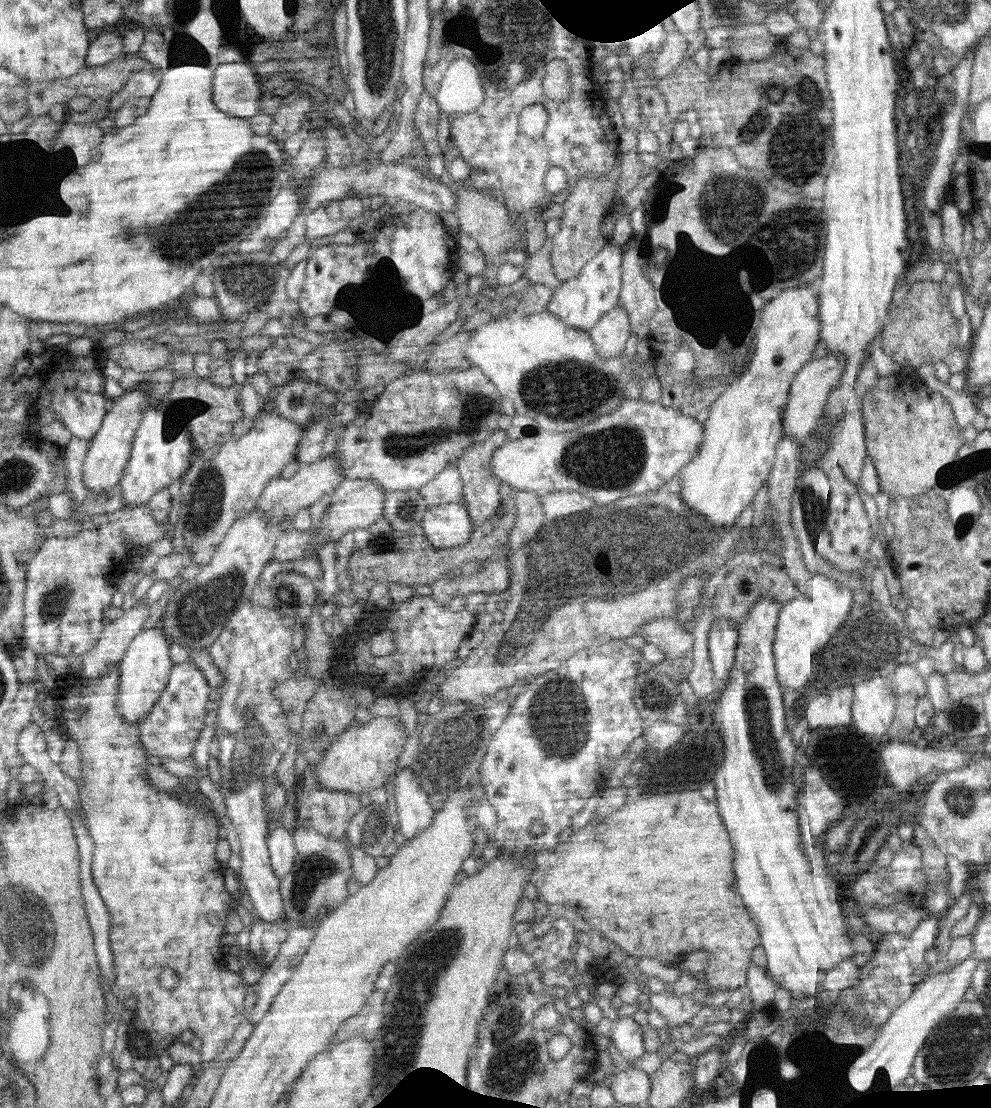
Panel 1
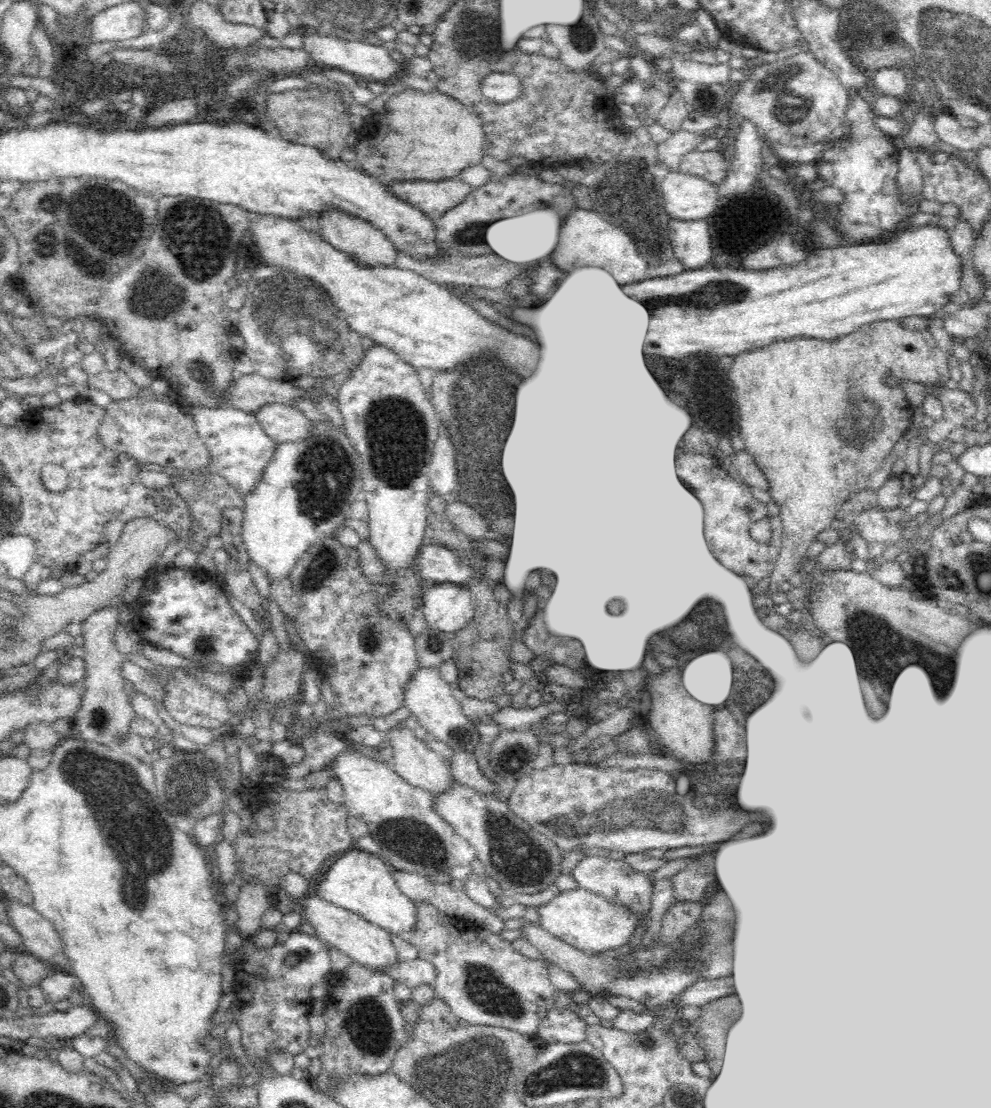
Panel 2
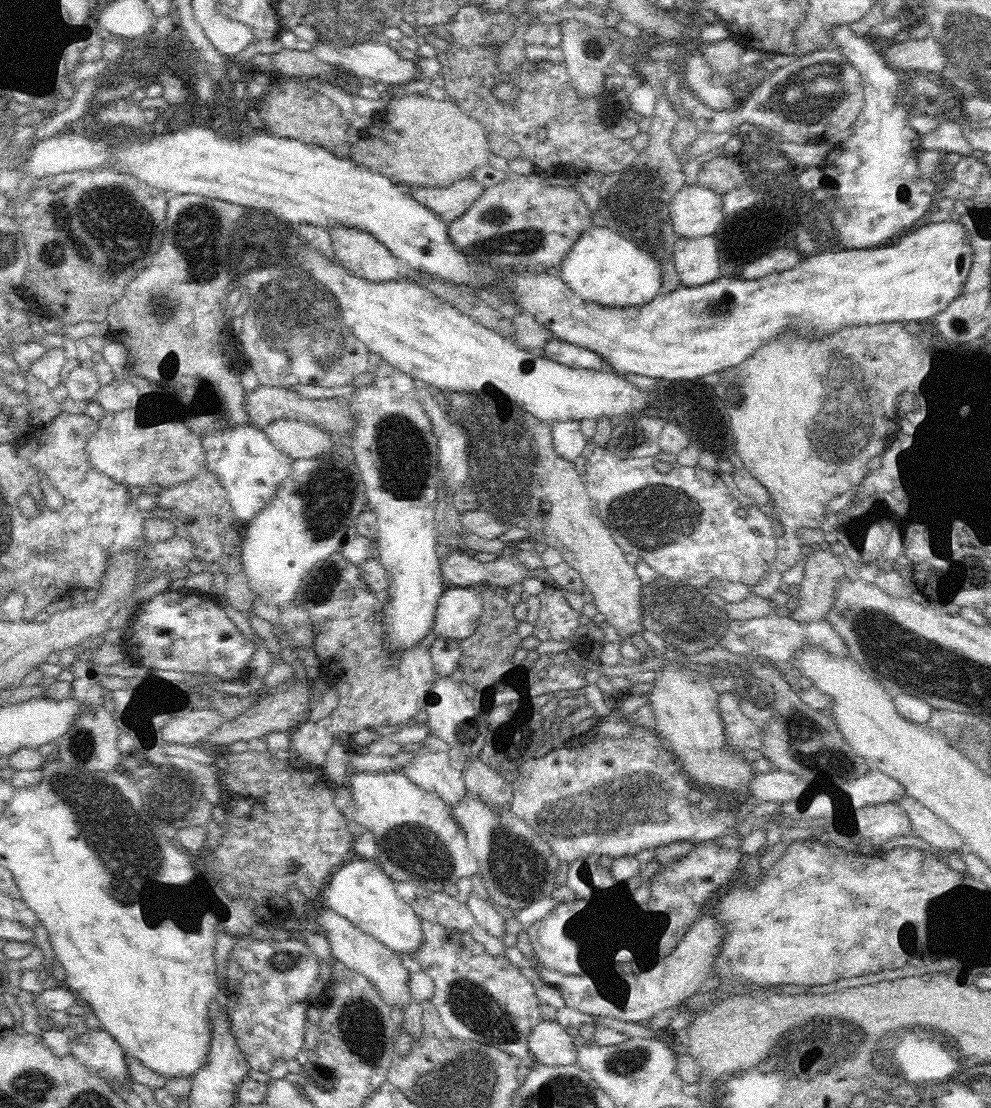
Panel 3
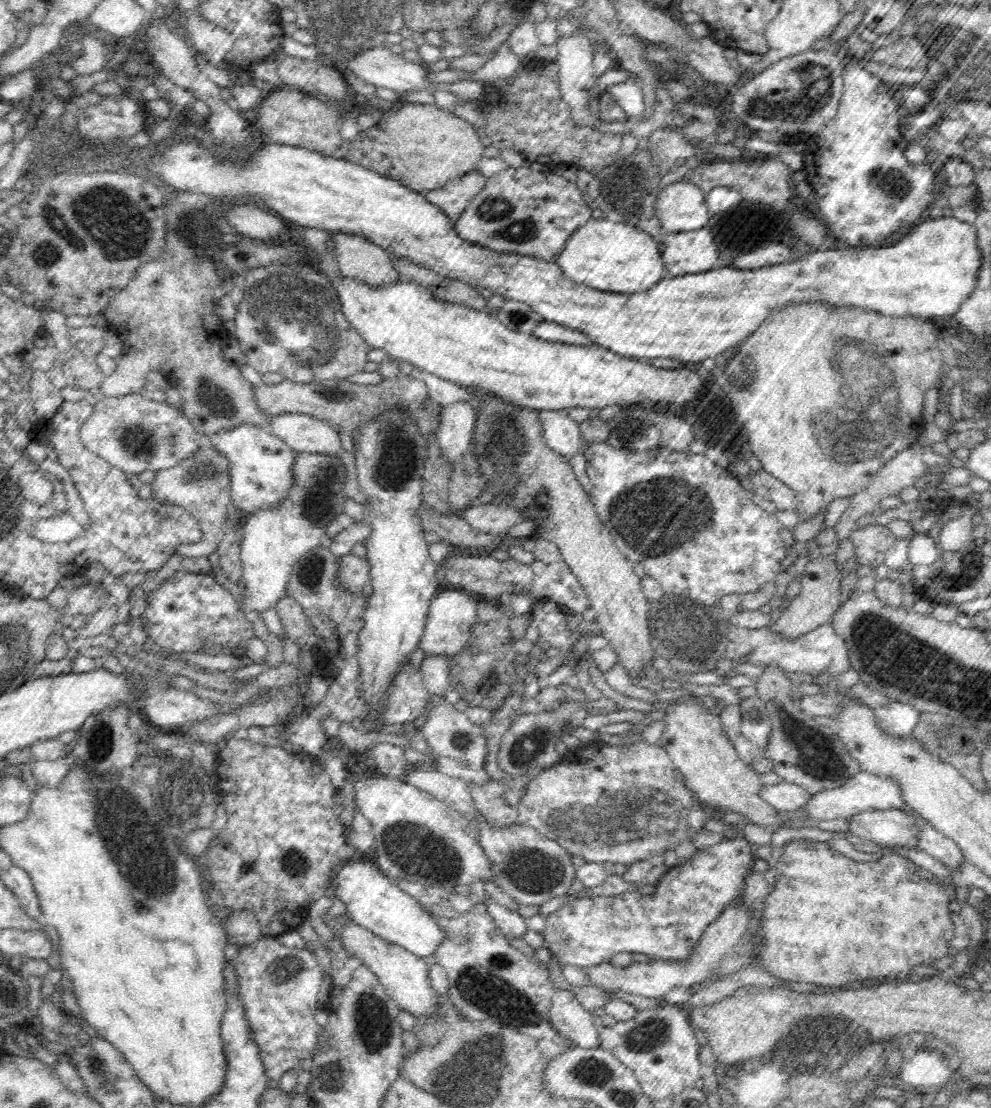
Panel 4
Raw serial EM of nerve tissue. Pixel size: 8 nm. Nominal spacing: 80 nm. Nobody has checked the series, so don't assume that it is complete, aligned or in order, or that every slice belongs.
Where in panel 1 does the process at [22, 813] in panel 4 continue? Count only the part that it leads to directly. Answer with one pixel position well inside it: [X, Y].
[235, 93]

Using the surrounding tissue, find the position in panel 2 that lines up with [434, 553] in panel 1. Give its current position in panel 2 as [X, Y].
[477, 613]

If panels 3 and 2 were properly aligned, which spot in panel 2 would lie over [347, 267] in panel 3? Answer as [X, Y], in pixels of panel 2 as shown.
[344, 263]

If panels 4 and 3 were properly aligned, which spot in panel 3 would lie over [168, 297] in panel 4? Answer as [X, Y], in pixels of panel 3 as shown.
[173, 303]

